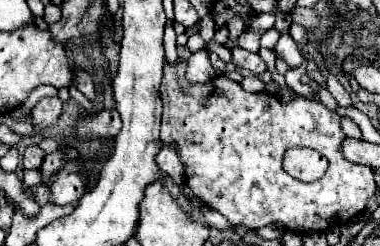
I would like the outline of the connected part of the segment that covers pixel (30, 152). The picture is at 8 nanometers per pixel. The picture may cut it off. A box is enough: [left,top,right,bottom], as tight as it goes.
[23,146,45,168]

